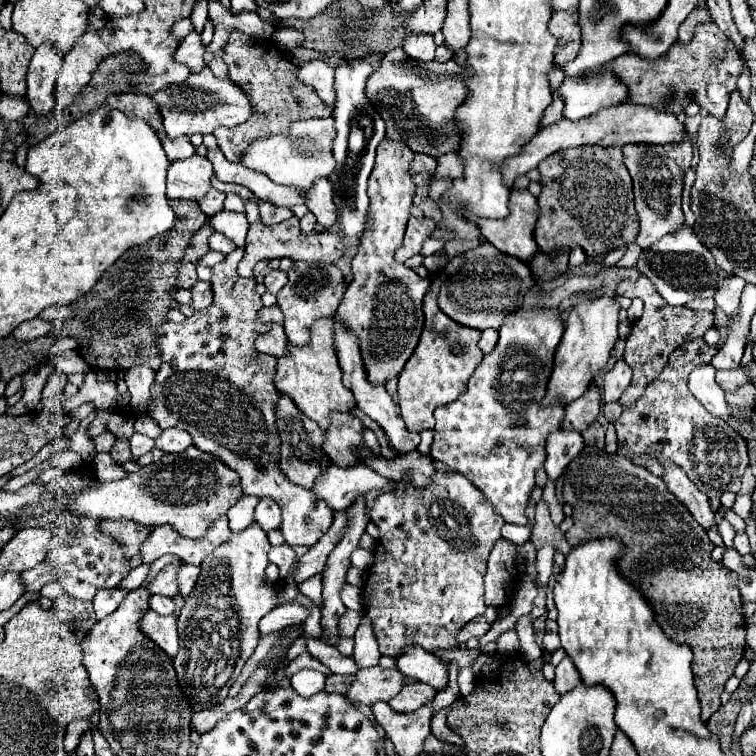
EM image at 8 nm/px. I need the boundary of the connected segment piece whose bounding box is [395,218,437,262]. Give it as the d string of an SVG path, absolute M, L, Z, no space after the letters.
M409 218L403 244L401 244L401 248L395 252L395 260L397 260L397 262L405 262L407 258L419 254L423 240L429 238L435 228L437 228L435 222L429 220L429 218Z

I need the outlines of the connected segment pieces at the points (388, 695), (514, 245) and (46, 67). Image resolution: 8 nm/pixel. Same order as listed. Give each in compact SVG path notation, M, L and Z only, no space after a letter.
M373 666L373 668L359 670L343 696L349 704L375 704L379 700L389 702L401 688L403 688L403 674L399 670L385 670L381 666Z
M511 190L509 210L511 214L505 220L479 218L477 224L483 238L499 252L527 262L539 248L533 236L539 218L537 200L529 194L529 190Z
M43 42L29 64L27 74L27 100L37 114L51 114L55 110L53 86L61 72L61 56L53 42Z

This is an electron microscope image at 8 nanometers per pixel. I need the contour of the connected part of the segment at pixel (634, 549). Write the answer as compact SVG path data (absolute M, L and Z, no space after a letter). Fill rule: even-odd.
M585 446L579 456L563 472L563 500L573 506L573 526L567 530L567 542L571 546L601 538L613 536L623 540L625 554L619 560L619 570L623 576L635 584L655 610L655 620L663 632L677 642L685 642L693 650L693 674L695 686L699 690L701 718L707 722L721 706L721 692L725 682L733 676L737 662L745 652L745 622L741 616L741 596L737 588L737 572L727 570L723 564L711 560L713 544L707 538L703 526L699 526L693 516L671 496L667 486L659 476L653 476L649 470L635 466L631 460L619 454L607 454L597 446Z

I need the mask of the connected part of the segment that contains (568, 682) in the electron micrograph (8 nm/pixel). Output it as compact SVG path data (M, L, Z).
M565 656L565 658L559 662L559 666L555 668L555 680L553 680L553 684L555 684L557 692L563 694L563 692L571 690L579 680L581 680L581 676L579 676L579 672L577 672L573 660L571 660L569 656Z

